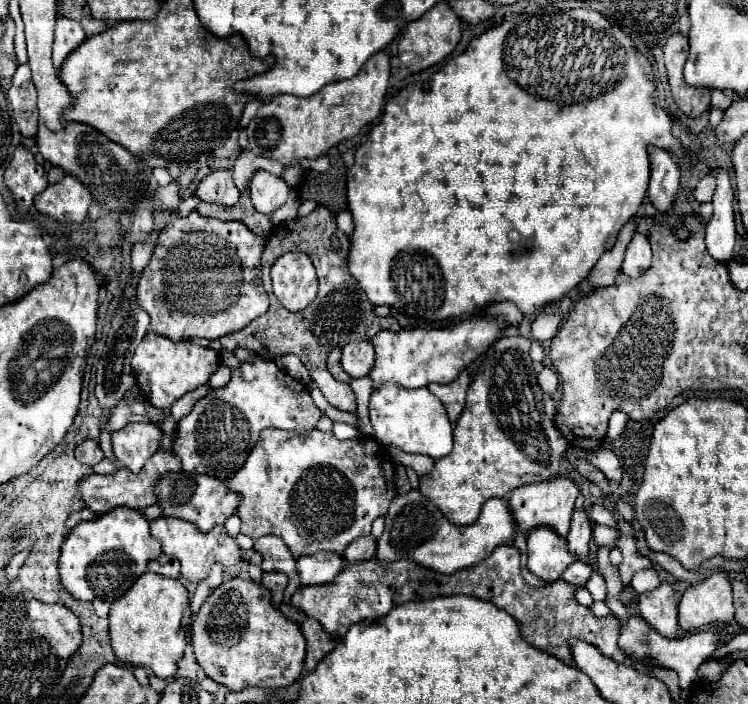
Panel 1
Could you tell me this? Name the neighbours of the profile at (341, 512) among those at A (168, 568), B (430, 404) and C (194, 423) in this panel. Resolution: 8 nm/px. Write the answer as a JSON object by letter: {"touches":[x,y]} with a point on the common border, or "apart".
{"A":"apart","B":{"touches":[379,442]},"C":{"touches":[258,439]}}

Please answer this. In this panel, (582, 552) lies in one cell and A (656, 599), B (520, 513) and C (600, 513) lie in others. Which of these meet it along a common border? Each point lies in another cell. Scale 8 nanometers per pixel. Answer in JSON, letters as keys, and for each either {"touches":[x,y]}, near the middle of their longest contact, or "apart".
{"A":"apart","B":{"touches":[570,523]},"C":{"touches":[589,516]}}

